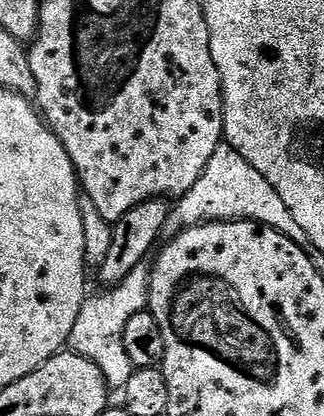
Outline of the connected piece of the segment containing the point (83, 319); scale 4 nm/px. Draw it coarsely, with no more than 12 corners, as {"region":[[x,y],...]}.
{"region":[[150,268],[88,296],[70,352],[97,363],[108,390],[135,373],[125,323],[147,309]]}

